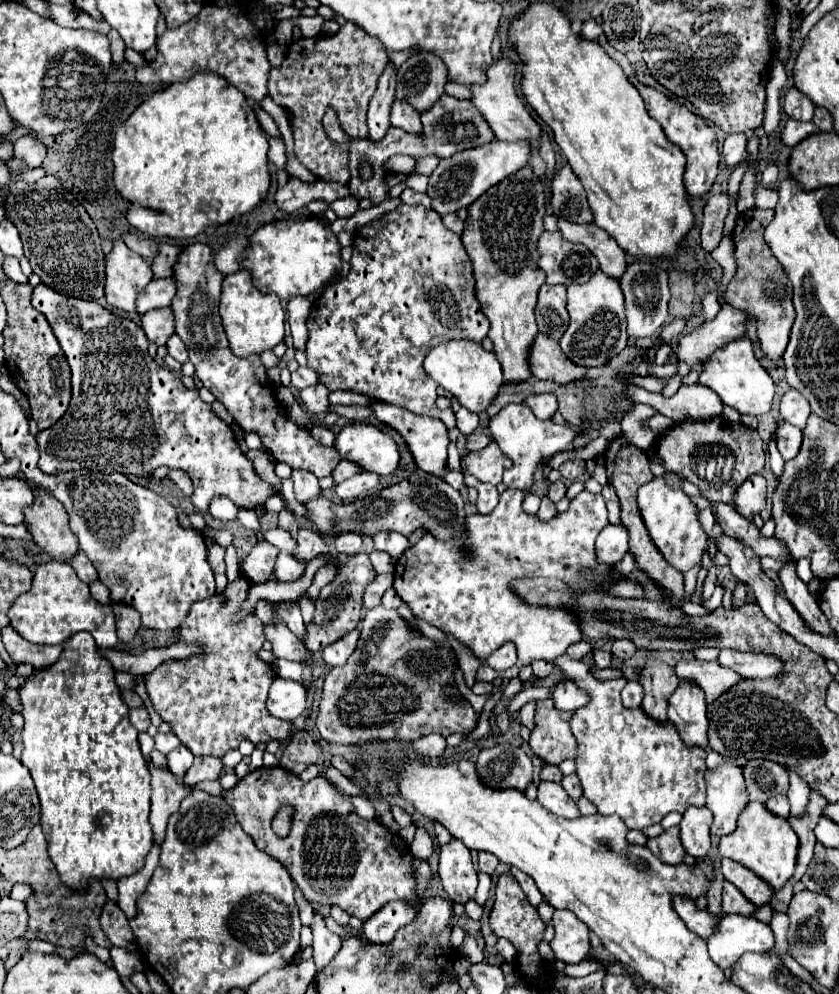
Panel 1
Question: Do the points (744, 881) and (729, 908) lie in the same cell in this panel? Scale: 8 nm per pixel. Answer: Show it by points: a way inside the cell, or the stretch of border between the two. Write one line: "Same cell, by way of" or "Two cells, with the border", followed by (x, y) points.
Two cells, with the border (725, 881), (730, 881), (750, 902), (753, 902), (758, 907)

